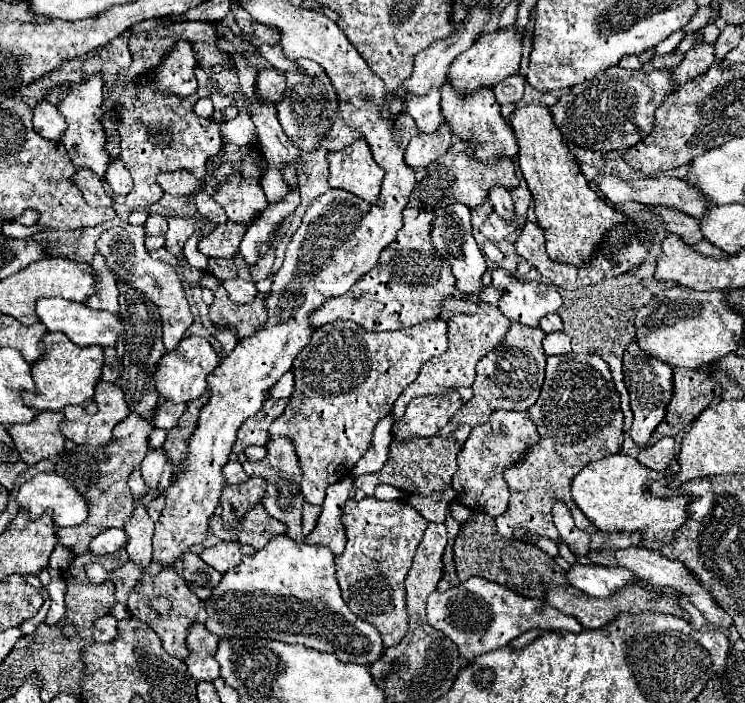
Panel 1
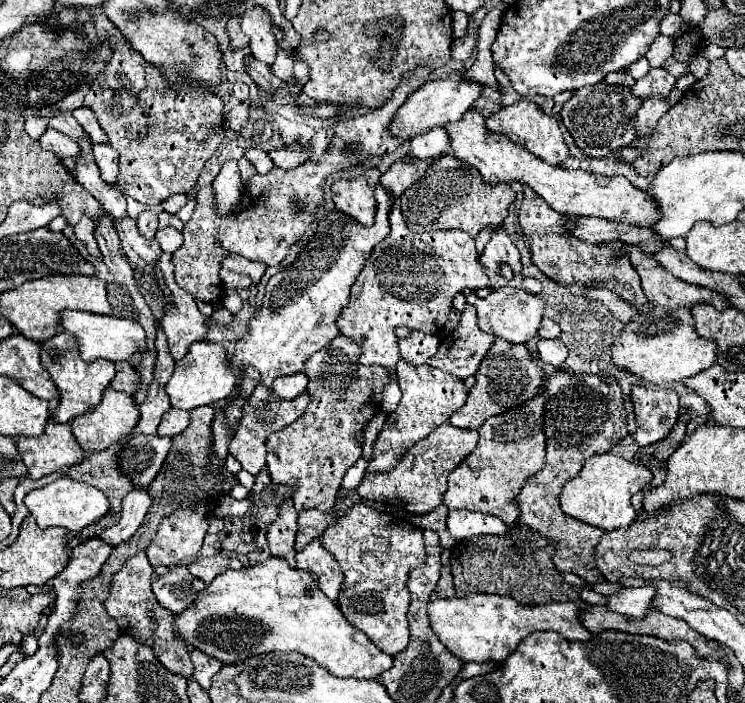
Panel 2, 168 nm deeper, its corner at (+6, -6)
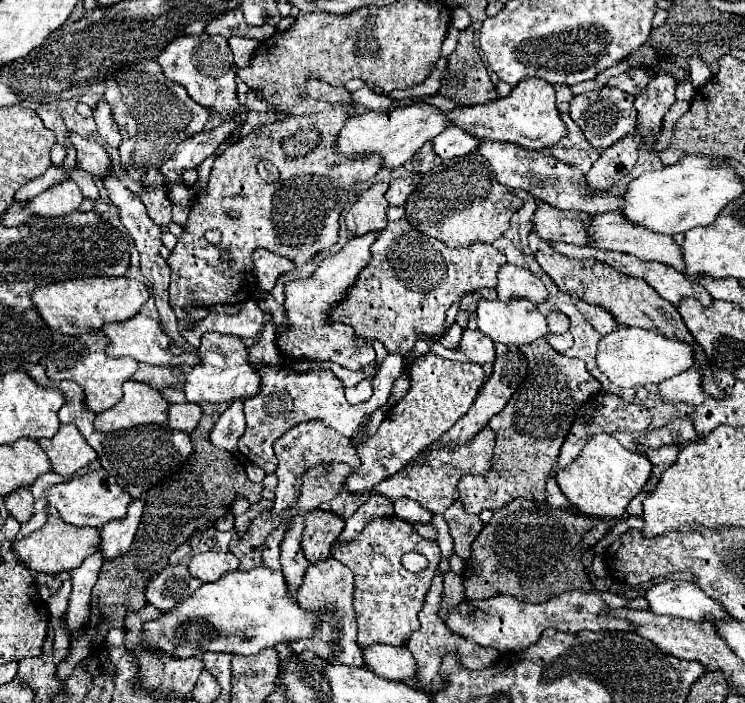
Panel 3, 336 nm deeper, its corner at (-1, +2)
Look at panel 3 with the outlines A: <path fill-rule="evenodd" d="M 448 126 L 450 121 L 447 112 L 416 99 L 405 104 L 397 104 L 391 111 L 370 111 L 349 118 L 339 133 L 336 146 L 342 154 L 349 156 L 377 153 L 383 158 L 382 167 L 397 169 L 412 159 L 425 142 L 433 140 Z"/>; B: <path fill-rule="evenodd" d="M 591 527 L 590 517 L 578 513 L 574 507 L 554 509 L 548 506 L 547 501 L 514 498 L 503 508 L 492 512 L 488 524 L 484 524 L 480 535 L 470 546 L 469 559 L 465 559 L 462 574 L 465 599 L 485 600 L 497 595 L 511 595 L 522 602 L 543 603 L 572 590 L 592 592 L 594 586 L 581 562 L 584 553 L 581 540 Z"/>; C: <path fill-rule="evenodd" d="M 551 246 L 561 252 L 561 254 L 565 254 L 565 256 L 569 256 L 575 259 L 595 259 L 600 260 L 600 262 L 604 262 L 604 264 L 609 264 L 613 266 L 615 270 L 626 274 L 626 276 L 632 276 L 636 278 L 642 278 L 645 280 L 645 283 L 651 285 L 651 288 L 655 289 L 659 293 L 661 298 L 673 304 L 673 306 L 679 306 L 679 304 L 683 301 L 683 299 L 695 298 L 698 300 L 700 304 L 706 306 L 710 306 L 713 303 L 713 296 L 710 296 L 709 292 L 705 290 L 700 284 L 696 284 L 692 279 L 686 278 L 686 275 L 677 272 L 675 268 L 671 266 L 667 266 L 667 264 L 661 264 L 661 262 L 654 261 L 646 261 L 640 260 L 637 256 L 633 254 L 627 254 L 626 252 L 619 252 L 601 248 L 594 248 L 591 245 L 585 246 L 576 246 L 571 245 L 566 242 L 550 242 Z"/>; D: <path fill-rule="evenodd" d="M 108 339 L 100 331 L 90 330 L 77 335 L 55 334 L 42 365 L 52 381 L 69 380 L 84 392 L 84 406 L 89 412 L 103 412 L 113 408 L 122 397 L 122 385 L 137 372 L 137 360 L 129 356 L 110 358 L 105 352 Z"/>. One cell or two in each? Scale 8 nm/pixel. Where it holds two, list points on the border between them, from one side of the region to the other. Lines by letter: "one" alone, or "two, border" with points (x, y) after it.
A: one
B: one
C: one
D: one

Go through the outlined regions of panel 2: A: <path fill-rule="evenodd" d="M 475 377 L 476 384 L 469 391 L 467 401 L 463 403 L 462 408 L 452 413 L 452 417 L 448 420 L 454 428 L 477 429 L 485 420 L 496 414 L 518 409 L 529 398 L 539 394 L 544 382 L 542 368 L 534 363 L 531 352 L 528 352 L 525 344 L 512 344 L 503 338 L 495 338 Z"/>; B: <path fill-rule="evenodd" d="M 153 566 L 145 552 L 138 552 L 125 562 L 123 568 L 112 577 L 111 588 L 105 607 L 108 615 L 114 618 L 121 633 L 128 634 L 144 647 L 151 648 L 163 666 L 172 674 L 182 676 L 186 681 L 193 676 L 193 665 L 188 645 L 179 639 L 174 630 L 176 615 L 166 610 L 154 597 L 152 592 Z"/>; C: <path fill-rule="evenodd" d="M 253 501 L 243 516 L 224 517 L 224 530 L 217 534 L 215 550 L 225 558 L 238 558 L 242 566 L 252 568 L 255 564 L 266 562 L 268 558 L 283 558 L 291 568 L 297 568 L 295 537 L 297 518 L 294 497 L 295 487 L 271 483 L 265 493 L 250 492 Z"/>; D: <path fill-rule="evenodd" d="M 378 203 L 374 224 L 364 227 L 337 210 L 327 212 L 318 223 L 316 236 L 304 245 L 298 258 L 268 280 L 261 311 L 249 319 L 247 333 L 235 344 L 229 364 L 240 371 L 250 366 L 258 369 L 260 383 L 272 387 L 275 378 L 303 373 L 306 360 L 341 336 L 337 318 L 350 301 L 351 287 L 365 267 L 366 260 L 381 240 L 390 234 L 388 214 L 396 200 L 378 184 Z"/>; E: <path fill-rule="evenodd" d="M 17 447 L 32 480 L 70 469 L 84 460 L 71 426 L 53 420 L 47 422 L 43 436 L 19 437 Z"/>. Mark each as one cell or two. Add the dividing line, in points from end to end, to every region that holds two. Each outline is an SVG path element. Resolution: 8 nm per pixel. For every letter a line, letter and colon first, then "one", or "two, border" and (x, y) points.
A: one
B: one
C: two, border (293, 499), (289, 498), (280, 504), (277, 518), (266, 529), (266, 539), (271, 556)
D: one
E: one

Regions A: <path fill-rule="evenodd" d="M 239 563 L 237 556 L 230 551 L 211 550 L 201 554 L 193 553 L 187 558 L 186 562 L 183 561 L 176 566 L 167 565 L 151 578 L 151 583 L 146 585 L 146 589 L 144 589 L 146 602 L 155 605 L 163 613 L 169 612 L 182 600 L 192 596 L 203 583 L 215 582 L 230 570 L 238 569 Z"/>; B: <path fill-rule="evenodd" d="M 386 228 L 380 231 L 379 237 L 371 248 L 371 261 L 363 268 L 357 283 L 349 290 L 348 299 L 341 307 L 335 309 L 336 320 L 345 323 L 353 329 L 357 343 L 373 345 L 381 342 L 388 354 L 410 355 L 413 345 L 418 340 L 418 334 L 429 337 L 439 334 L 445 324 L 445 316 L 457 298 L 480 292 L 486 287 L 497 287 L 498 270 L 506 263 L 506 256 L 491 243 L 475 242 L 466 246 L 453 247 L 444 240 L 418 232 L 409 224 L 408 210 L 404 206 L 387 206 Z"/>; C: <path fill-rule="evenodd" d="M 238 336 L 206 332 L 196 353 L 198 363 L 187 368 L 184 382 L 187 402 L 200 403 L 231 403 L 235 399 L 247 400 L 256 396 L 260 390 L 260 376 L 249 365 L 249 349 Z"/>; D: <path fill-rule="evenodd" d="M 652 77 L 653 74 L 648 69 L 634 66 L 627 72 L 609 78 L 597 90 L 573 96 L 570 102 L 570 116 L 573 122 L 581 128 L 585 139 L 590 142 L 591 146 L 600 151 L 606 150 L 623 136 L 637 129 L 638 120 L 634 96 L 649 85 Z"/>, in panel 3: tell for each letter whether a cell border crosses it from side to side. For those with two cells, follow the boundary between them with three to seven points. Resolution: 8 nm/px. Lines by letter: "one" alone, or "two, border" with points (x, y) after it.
A: two, border (186, 561), (188, 571), (203, 582)
B: one
C: one
D: two, border (605, 84), (618, 87), (630, 93), (633, 97)

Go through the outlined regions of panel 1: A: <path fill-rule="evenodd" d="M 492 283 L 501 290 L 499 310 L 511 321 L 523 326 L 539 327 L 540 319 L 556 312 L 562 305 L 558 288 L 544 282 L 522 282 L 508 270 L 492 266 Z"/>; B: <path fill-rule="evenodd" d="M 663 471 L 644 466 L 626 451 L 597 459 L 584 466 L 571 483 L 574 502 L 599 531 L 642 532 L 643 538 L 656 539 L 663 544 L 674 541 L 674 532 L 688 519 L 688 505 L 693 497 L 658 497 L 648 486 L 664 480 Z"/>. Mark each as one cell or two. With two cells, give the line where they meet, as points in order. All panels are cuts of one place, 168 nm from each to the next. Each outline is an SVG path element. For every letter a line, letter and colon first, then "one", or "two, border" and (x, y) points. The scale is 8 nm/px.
A: one
B: one

